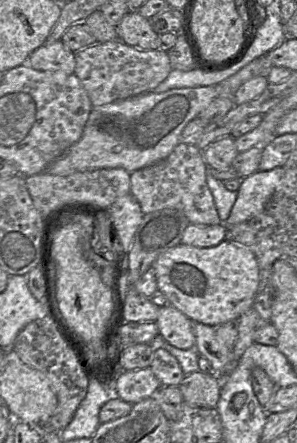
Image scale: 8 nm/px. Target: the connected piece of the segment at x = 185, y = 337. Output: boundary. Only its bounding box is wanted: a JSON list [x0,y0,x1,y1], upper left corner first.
[155,305,196,350]

